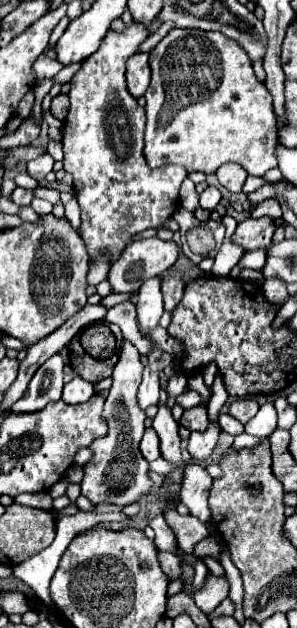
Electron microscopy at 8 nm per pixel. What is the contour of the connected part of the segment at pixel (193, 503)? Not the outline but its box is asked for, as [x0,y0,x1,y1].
[181,464,219,536]

